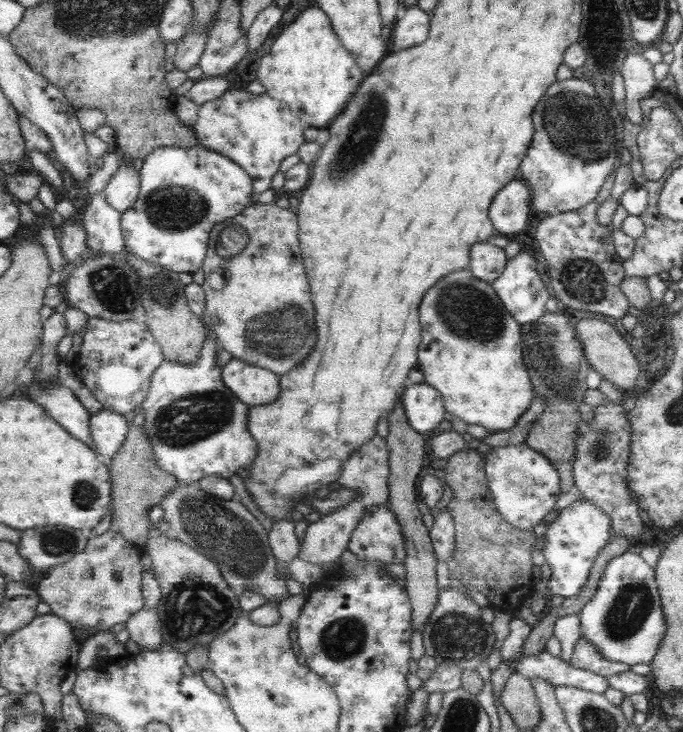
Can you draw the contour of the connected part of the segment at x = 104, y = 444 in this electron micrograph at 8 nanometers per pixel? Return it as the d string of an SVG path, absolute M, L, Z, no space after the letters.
M105 408L91 415L90 429L97 452L112 459L124 445L130 426L124 414L107 411Z

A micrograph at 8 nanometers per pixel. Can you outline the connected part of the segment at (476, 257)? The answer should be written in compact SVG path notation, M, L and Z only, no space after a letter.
M488 240L472 247L469 270L478 280L490 284L503 272L506 261L503 248L495 246Z

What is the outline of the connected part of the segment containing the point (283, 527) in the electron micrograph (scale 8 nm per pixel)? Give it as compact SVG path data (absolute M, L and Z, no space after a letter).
M293 519L275 520L269 536L276 559L284 562L289 568L290 562L300 556L302 547L302 542L295 534Z

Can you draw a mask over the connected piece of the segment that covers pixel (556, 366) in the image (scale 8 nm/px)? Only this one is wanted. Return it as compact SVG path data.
M563 311L545 312L535 322L520 324L523 336L523 359L536 396L544 396L545 408L526 434L525 444L540 452L557 471L560 492L567 492L573 484L572 460L574 436L581 427L577 405L587 389L597 389L603 376L589 368L577 340L572 320Z

